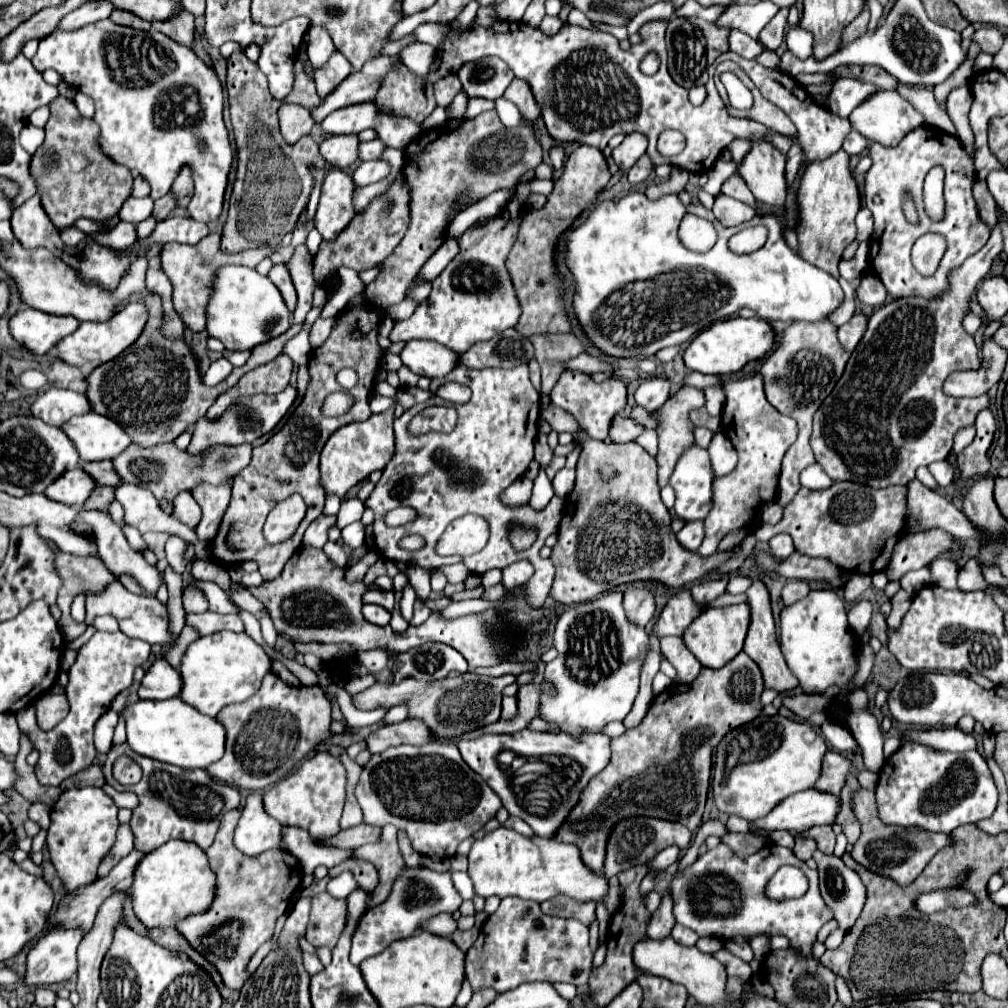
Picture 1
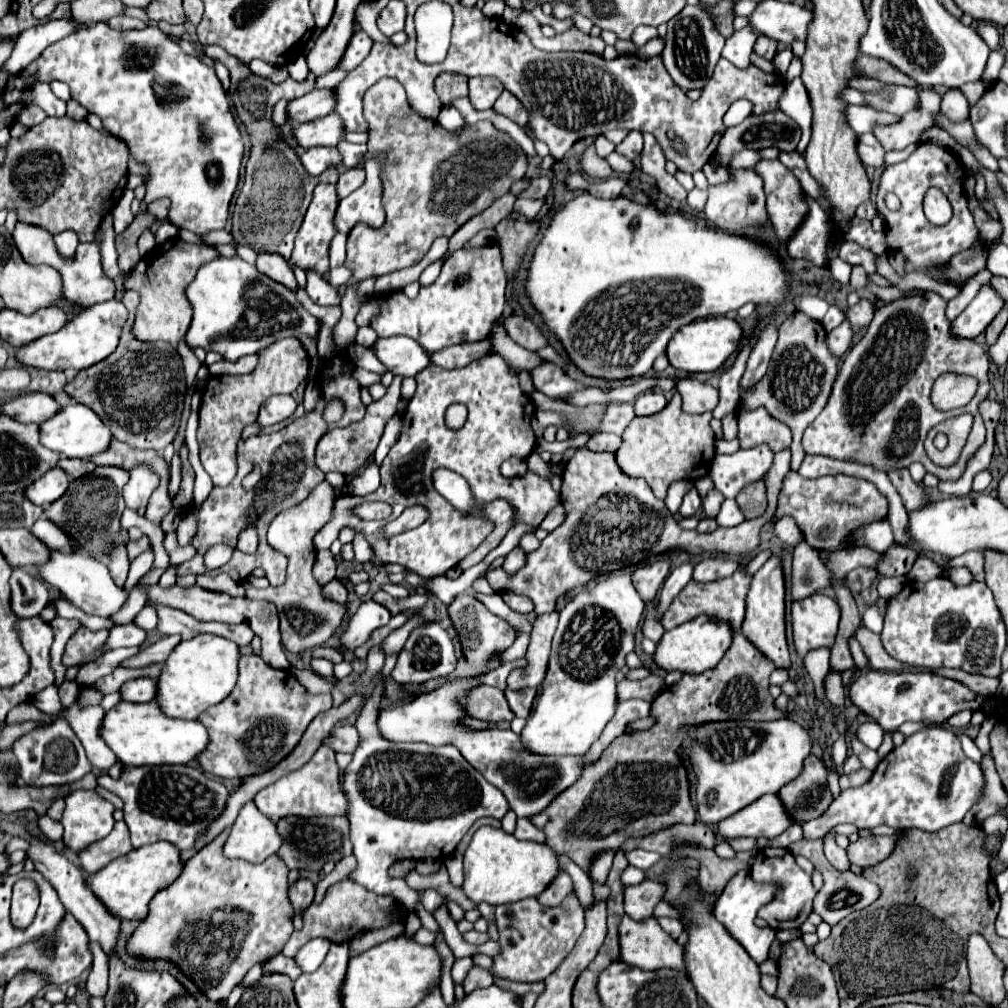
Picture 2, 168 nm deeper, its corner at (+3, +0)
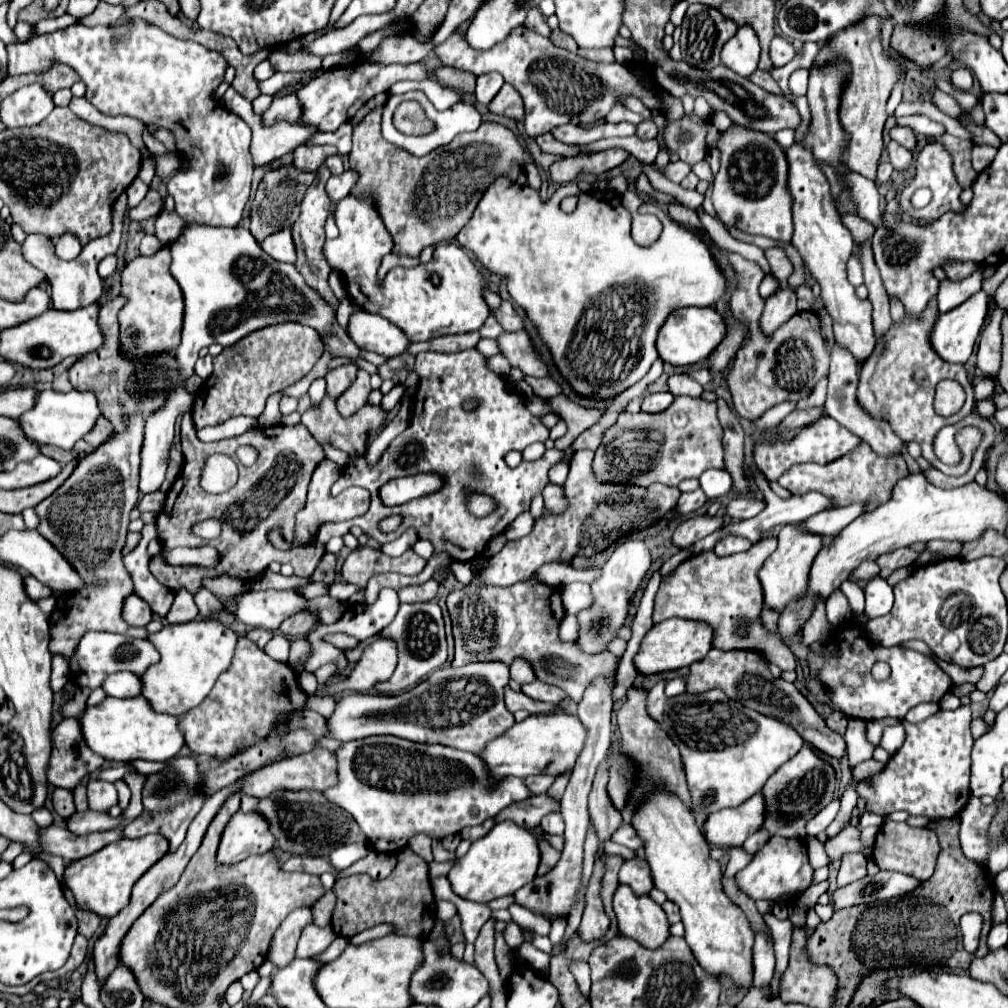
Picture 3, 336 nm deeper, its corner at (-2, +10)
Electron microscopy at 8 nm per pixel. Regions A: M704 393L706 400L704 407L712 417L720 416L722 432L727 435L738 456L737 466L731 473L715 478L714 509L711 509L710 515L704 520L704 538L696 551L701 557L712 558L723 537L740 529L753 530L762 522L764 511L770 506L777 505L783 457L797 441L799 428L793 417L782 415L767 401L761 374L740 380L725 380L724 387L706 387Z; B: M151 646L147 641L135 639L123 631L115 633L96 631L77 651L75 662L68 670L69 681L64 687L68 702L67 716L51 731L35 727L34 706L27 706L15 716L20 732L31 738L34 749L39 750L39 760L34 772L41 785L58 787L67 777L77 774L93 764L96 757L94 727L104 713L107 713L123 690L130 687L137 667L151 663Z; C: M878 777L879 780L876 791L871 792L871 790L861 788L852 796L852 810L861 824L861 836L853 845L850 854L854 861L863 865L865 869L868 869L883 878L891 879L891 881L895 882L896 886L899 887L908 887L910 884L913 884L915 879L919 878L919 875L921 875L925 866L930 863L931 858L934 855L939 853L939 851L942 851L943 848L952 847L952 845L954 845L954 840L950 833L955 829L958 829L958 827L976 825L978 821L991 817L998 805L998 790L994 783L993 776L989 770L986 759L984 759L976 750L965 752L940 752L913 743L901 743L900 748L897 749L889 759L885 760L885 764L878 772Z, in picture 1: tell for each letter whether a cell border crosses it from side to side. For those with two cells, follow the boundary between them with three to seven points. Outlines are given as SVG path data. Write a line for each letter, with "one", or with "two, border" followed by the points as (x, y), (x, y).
A: two, border (723, 388), (725, 400), (720, 416)
B: one
C: two, border (874, 791), (876, 810), (883, 822), (903, 826), (915, 825), (949, 834)

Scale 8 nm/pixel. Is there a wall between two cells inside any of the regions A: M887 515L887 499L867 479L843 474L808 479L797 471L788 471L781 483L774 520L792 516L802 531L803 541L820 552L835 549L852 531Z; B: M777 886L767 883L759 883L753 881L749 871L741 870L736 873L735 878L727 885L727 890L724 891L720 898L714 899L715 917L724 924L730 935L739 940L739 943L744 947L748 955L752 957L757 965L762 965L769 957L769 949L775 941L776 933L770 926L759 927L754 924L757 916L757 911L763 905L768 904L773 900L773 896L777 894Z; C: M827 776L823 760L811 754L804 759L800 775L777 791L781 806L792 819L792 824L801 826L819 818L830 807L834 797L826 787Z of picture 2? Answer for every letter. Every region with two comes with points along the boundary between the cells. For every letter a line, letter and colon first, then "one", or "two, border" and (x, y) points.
A: one
B: one
C: one

